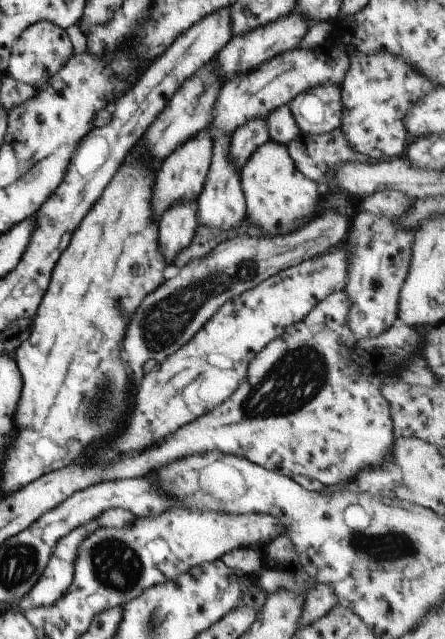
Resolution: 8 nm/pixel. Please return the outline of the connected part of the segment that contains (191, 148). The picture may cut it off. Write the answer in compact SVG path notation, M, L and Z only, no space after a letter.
M202 130L198 136L194 136L186 144L182 144L178 150L174 150L162 162L162 168L158 170L158 178L156 178L158 182L156 182L156 188L154 188L154 202L150 202L150 206L154 210L152 218L156 222L178 200L180 202L194 202L194 200L198 200L207 177L206 174L208 174L208 168L210 168L210 158L212 158L212 140L208 136L208 132Z

